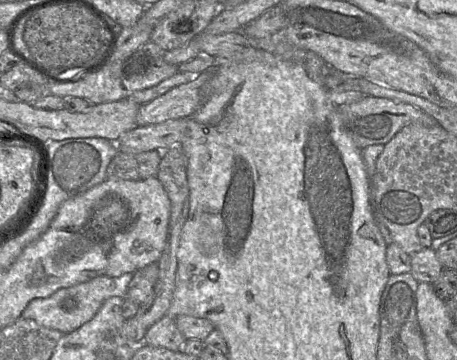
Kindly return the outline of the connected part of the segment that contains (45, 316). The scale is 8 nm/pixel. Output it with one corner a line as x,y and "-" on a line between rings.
125,273
118,277
98,276
74,286
62,288
49,297
36,298
30,301
21,317
32,319
43,327
68,334
88,322
109,298
124,298
132,277
131,273

